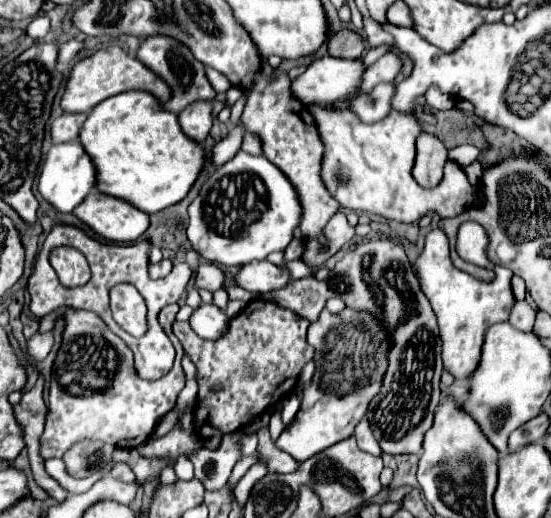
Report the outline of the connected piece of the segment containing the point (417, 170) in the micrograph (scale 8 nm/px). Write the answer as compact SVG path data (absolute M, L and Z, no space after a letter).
M424 132L416 140L416 164L412 168L414 180L422 188L434 188L436 184L440 184L444 176L442 170L446 160L448 160L448 150L444 148L444 144L432 134Z

